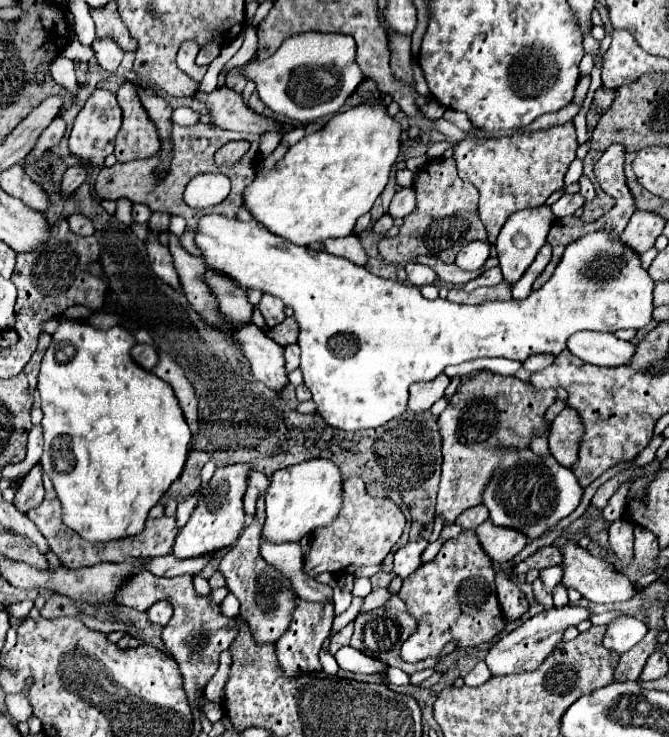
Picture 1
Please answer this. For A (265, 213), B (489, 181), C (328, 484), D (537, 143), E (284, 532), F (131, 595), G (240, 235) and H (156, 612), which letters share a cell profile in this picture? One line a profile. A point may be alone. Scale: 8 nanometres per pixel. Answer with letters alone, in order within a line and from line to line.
A
B D
C E
F
G
H

